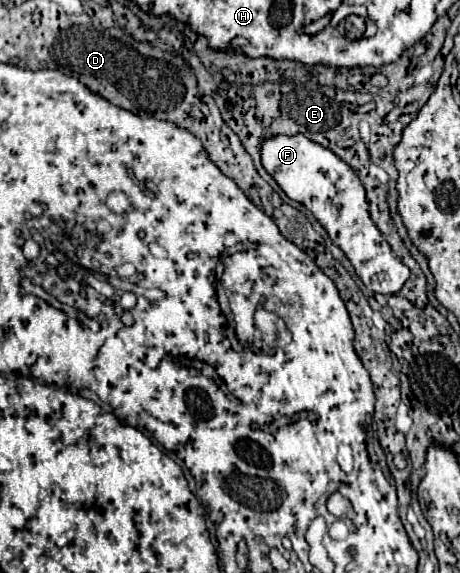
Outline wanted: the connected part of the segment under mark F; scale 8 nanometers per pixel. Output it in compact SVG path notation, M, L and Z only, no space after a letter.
M297 133L261 137L261 163L289 199L303 203L315 215L331 241L343 249L369 291L381 295L395 295L401 291L409 279L409 267L391 251L389 243L373 223L365 189L357 173L343 159Z

